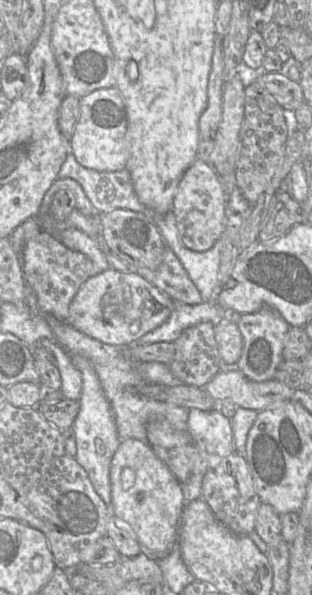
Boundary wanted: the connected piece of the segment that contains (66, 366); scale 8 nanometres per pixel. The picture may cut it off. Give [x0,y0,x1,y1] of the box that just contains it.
[36,338,82,400]

